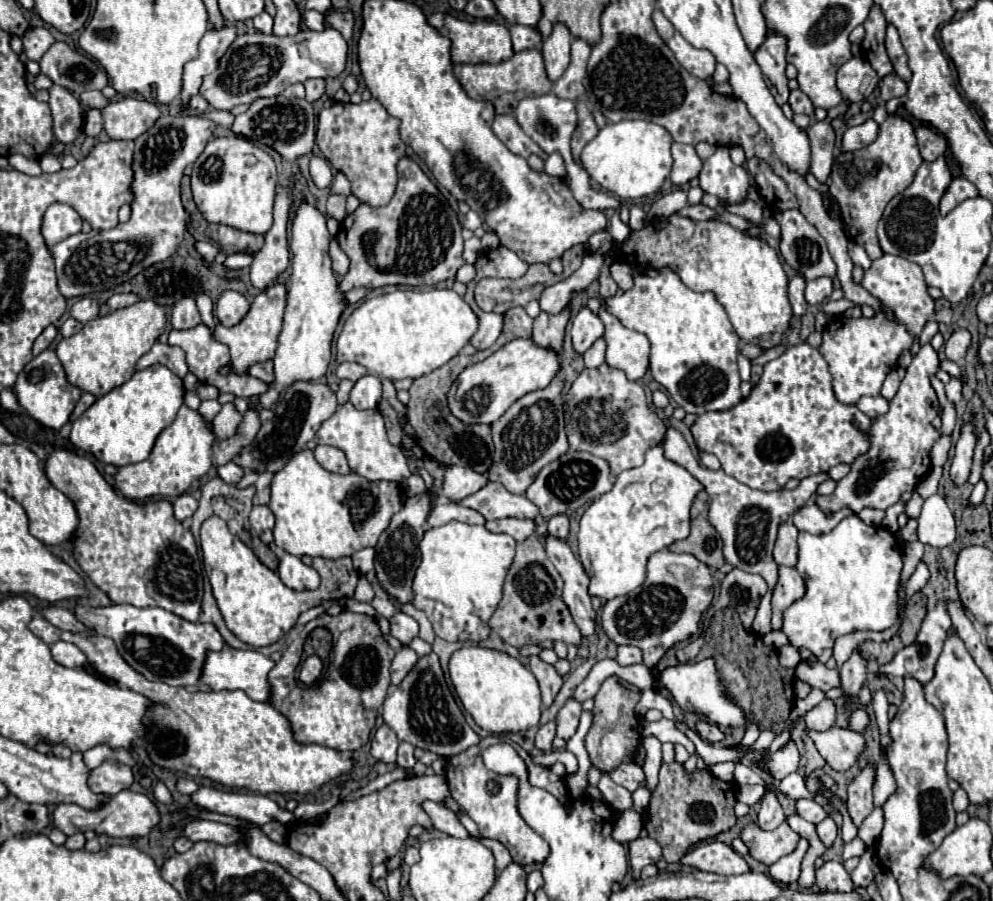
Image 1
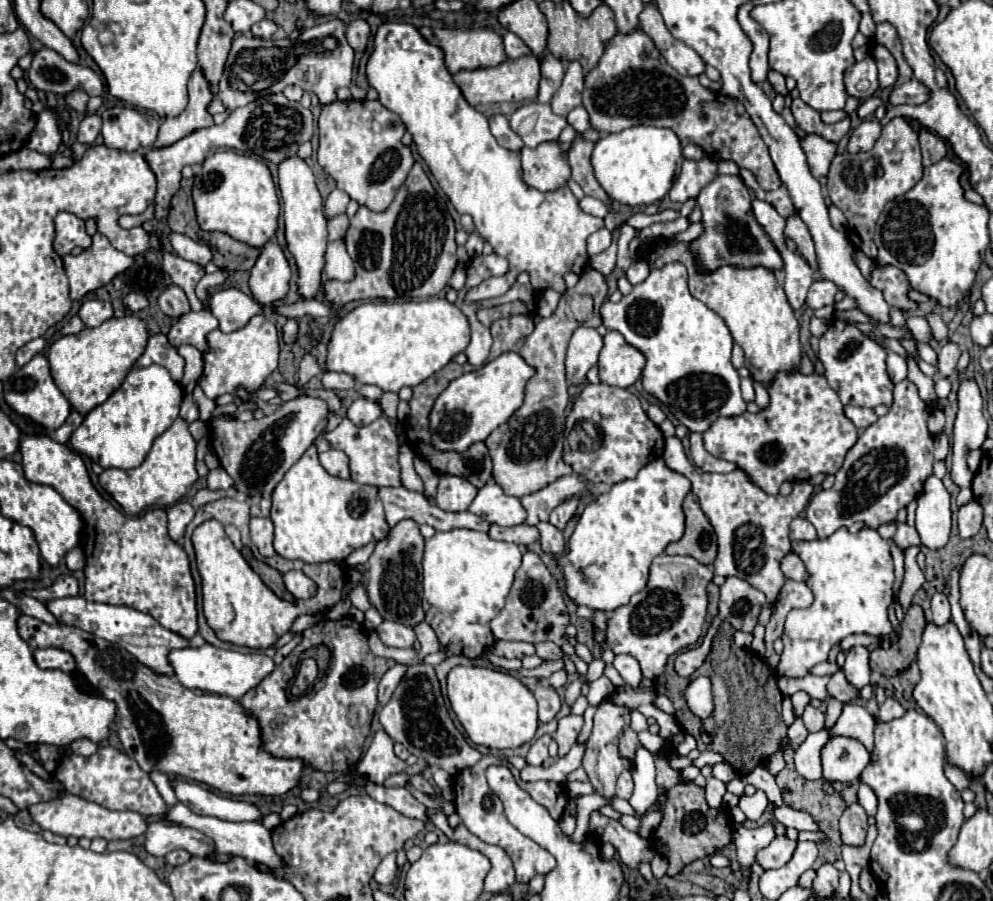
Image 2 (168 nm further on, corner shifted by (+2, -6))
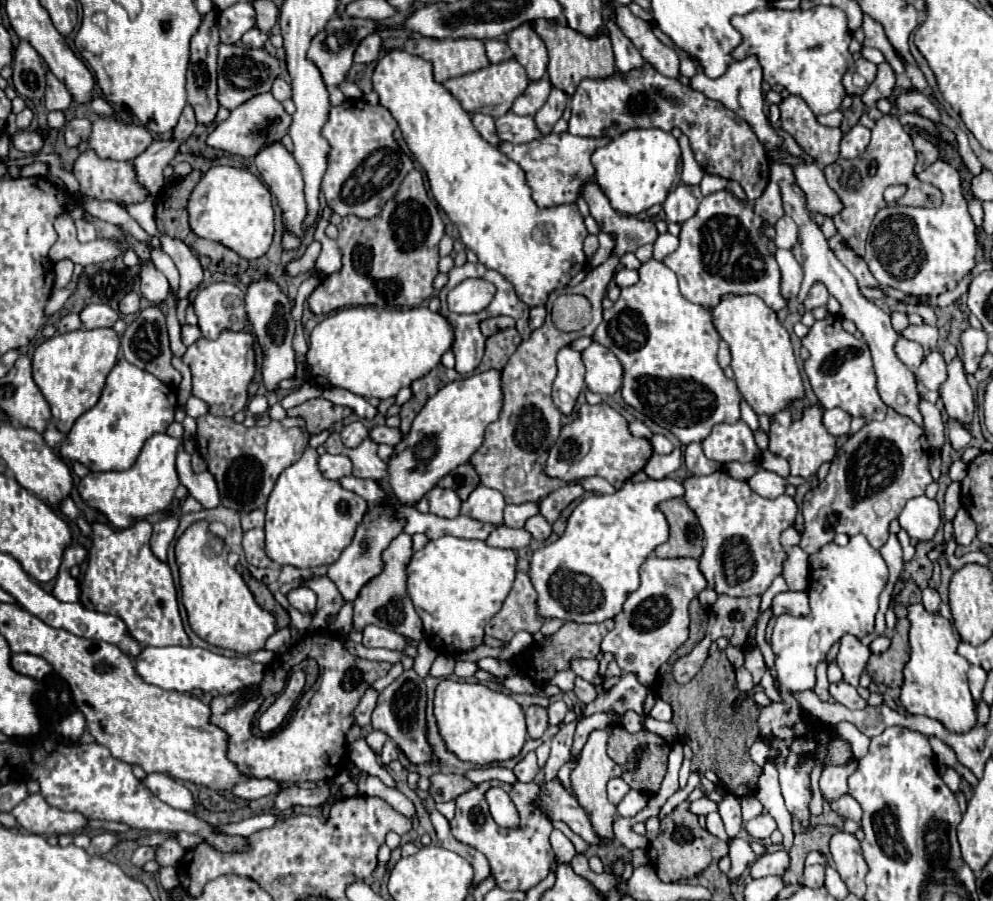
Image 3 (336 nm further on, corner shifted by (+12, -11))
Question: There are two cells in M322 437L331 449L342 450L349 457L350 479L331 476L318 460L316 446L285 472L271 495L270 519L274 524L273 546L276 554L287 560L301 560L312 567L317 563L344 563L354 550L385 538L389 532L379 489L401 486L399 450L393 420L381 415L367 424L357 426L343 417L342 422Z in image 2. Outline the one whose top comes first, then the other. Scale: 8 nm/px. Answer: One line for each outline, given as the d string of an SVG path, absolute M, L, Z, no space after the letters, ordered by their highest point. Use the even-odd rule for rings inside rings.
M381 415L371 424L357 426L349 418L343 417L337 428L329 432L323 431L322 435L331 449L342 450L349 457L350 480L377 488L402 485L399 464L400 441L396 436L393 420Z
M314 445L285 472L283 479L273 490L271 498L273 505L270 519L274 524L273 546L276 554L290 561L301 560L309 567L325 562L343 564L354 550L367 546L369 542L385 538L390 530L385 520L379 489L376 486L359 484L354 480L328 474L319 463L318 452Z

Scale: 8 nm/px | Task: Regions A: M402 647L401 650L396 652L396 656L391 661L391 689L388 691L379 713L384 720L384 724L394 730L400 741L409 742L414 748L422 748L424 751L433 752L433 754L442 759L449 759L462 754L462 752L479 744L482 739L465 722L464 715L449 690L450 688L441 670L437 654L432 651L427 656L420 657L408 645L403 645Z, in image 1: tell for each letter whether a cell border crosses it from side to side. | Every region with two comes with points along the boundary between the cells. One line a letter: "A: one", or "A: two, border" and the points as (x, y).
A: two, border (419, 656), (399, 683), (391, 687)

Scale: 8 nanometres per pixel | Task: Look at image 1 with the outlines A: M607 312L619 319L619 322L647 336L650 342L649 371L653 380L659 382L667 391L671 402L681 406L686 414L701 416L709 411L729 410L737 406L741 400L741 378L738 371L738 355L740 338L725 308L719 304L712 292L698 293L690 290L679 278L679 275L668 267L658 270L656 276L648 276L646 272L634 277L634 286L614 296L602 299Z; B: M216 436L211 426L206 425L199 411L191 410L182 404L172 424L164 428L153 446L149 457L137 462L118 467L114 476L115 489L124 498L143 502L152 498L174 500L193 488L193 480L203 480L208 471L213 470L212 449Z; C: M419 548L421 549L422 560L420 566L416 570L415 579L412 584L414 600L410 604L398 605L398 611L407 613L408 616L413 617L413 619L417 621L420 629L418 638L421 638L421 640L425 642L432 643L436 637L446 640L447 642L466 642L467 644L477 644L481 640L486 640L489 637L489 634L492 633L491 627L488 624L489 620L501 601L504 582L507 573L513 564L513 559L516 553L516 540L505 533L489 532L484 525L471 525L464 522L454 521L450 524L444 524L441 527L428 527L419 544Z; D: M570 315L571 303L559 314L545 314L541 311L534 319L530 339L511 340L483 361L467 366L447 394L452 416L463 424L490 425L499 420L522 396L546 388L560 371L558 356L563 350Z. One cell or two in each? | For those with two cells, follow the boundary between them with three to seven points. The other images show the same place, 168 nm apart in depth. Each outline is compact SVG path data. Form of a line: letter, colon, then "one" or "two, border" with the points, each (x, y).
A: one
B: one
C: two, border (412, 602), (430, 621), (436, 636)
D: two, border (530, 338), (536, 345), (547, 347), (558, 355)

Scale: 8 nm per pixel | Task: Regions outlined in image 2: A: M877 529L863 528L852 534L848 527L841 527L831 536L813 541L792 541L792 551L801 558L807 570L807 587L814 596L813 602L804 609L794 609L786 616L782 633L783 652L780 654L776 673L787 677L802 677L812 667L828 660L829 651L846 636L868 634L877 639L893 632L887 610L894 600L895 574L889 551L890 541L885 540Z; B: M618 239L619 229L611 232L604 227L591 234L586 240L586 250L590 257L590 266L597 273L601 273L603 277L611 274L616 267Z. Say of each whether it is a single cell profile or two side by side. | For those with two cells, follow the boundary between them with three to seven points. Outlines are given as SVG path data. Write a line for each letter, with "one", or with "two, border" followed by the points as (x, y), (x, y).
A: one
B: two, border (612, 232), (612, 240), (609, 245), (604, 250), (590, 257)

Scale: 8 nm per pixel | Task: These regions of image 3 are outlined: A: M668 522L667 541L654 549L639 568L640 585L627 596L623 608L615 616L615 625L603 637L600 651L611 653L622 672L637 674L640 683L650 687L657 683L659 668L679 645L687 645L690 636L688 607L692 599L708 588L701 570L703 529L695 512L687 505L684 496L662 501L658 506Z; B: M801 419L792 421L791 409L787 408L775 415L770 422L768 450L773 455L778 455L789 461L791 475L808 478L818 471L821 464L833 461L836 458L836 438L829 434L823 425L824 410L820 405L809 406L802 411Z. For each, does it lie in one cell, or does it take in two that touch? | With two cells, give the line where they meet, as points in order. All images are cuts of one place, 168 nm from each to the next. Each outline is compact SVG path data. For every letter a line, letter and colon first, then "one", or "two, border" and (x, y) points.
A: two, border (653, 554), (659, 557), (686, 556), (699, 560)
B: one

